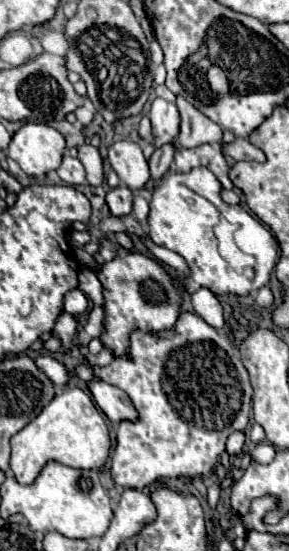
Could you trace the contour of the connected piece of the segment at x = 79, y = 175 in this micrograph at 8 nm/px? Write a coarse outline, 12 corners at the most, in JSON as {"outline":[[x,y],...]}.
{"outline":[[65,155],[57,175],[67,185],[83,185],[85,169],[79,159]]}

